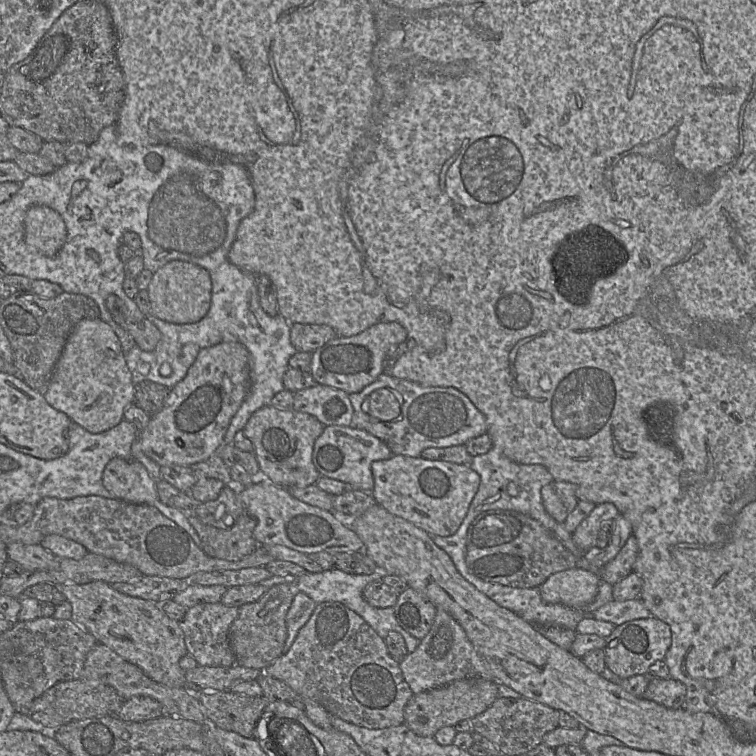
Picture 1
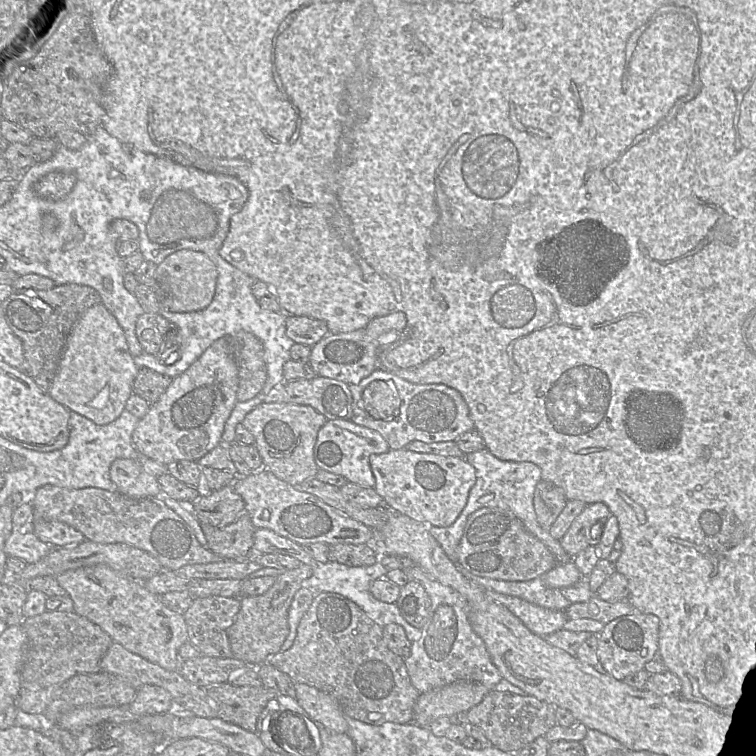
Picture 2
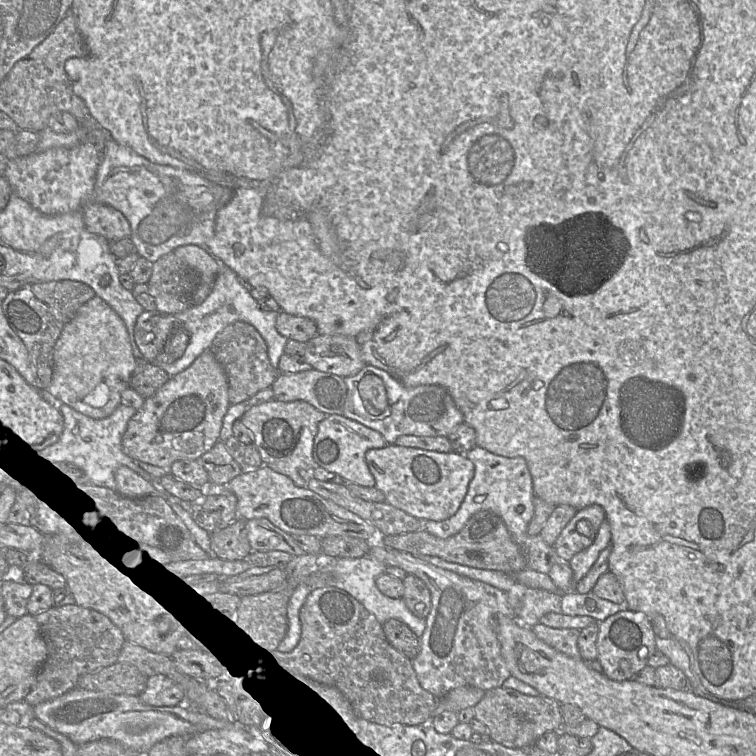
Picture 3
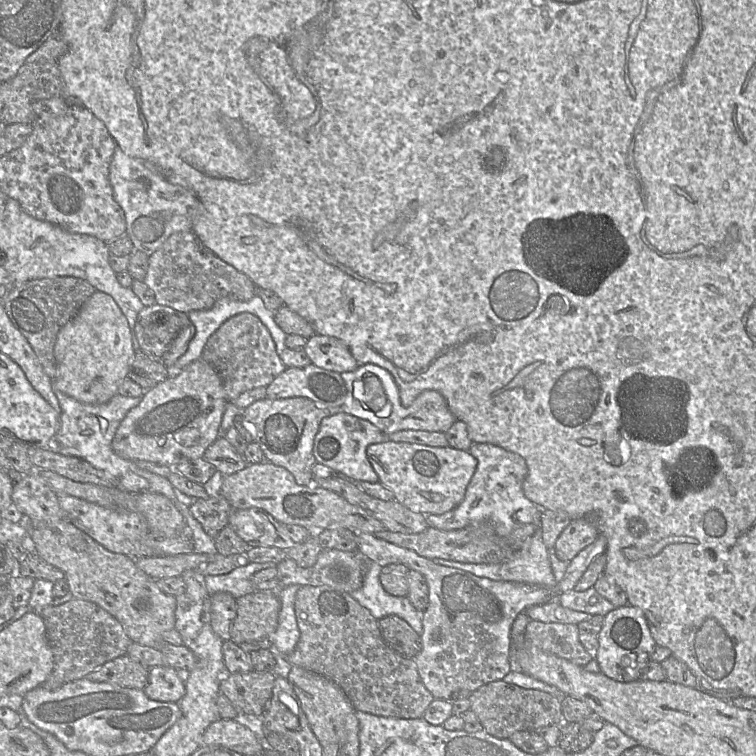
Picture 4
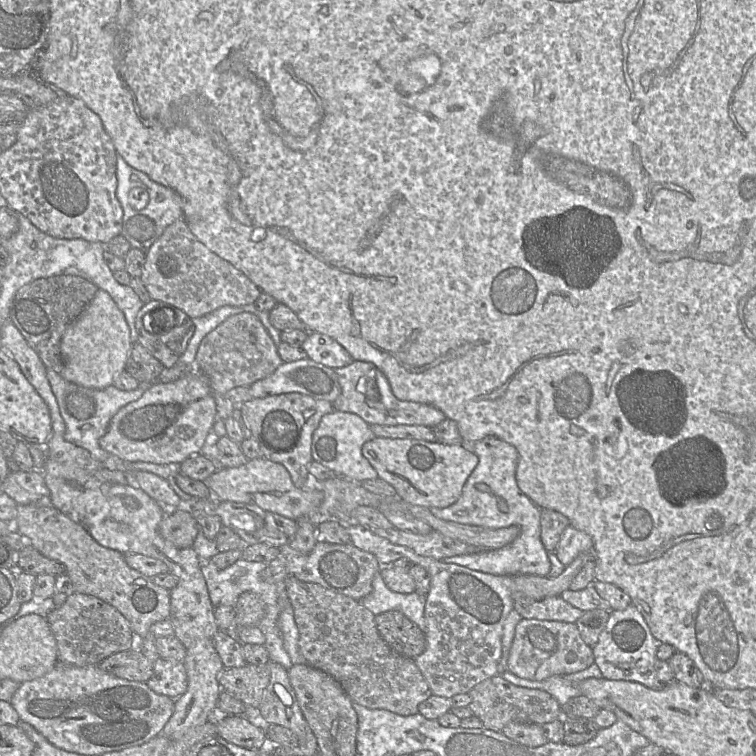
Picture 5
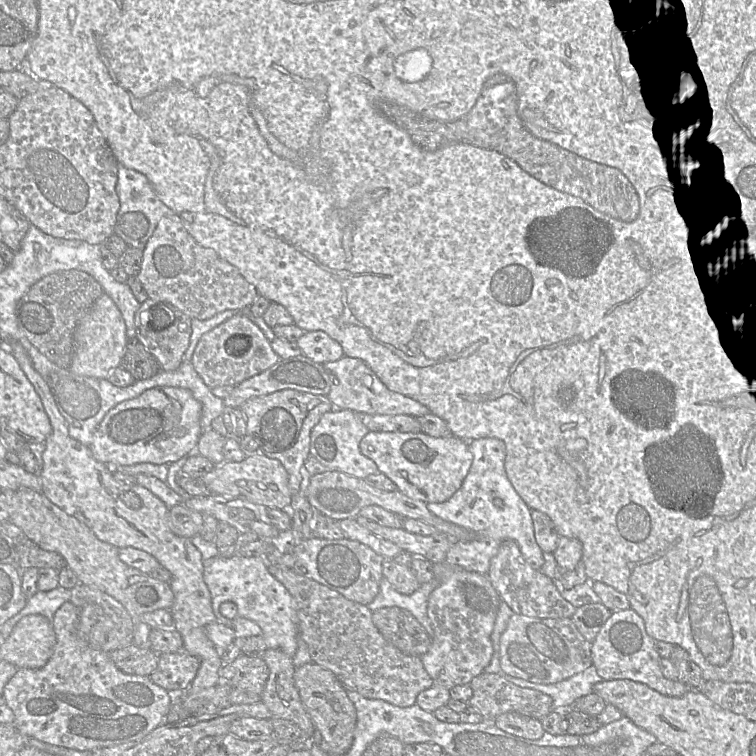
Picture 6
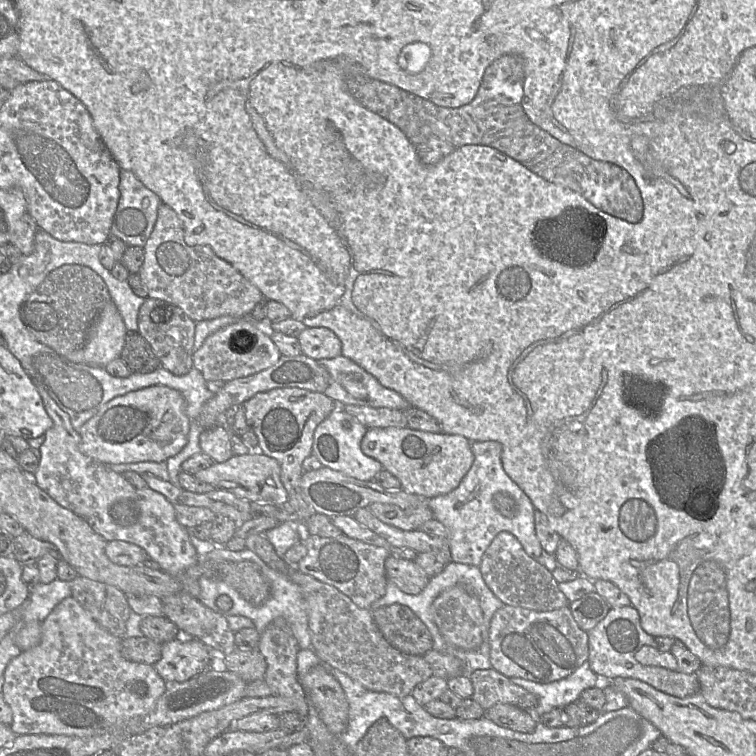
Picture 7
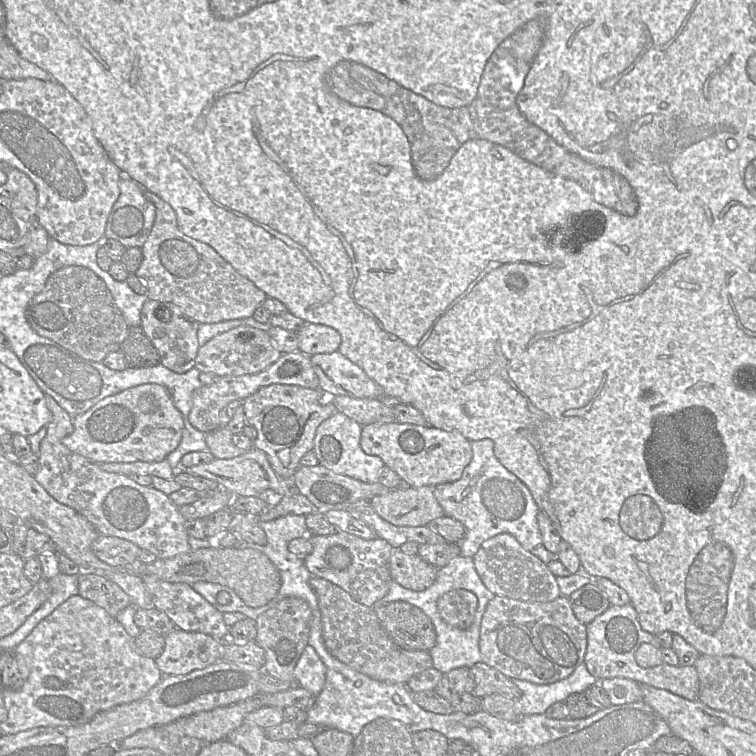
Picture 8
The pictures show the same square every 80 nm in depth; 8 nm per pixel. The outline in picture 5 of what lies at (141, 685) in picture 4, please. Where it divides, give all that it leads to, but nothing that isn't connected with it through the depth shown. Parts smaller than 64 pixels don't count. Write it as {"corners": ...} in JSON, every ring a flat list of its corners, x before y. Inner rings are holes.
{"corners":[[135,647,109,656,99,666,118,678,146,683,153,675,154,662]]}

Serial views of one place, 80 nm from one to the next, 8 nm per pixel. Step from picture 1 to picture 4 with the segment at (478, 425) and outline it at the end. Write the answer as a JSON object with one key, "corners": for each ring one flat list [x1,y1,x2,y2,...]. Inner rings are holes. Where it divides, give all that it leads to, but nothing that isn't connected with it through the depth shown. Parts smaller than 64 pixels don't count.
{"corners":[[376,364,359,365,356,370,351,372,343,372,340,373,340,375,347,388,346,398,342,407,340,408,340,411,369,421,386,435,401,430,423,430,431,432,443,432,445,434,445,432,457,420,448,408,445,398,435,390,425,390,416,397,412,404,409,406,403,406,399,397,399,388,394,378,386,369],[366,373,372,373,380,379,387,396,387,402,389,401,392,406,391,413,388,417,377,416,374,412,366,407,364,402,362,404,360,401,354,398,354,383,361,380]]}

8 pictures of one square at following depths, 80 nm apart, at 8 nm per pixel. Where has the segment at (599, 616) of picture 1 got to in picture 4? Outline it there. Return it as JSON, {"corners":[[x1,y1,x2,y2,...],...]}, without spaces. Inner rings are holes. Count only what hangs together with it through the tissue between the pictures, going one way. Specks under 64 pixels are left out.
{"corners":[[592,586,585,591,567,591,558,596,559,603,571,610,593,615,606,616,615,607,610,601,601,596]]}

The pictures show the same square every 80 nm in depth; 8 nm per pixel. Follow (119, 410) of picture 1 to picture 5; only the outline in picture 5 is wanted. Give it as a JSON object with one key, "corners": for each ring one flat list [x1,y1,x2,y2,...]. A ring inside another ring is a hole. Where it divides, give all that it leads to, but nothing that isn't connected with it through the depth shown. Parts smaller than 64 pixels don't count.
{"corners":[[99,289,92,301,63,334,60,352,64,367,61,376,79,386,106,388,113,385,116,375,125,370,131,347,130,329,123,312,109,293]]}

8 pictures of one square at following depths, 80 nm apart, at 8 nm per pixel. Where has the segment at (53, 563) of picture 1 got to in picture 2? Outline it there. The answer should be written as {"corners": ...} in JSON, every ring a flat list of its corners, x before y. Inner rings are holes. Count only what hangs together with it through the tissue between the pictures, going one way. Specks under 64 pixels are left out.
{"corners":[[32,522,24,528,13,528,4,546,7,556,24,560,27,564,40,561,50,551,51,547,42,542,32,531]]}

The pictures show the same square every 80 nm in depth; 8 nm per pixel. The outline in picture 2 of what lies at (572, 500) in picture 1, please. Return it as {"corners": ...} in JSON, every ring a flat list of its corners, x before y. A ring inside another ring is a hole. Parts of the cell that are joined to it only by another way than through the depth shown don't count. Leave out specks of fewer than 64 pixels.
{"corners":[[540,481,534,492,537,521,546,530,555,522,568,500,563,490,548,481]]}

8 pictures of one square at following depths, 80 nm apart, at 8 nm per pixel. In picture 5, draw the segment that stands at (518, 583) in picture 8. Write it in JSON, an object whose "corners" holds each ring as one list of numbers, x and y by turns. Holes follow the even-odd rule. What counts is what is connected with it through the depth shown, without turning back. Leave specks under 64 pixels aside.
{"corners":[[560,596,542,600,521,597,514,600,514,610,523,618,575,623,584,611,572,606]]}

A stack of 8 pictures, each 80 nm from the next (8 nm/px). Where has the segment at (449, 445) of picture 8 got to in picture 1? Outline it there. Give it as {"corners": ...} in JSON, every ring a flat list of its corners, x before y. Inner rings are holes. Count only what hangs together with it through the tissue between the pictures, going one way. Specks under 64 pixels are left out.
{"corners":[[393,455,387,460,374,461,371,470,374,488,370,493,377,504,429,535,442,537,457,532,480,484,479,474,468,464,428,460,422,456]]}

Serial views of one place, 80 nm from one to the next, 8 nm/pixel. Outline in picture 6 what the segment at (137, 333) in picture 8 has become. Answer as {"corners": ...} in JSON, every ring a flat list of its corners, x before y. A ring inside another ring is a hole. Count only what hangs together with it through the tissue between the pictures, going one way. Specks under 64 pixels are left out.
{"corners":[[137,338,128,340,120,366,131,373,136,381,152,378,162,371,162,366,156,357]]}

